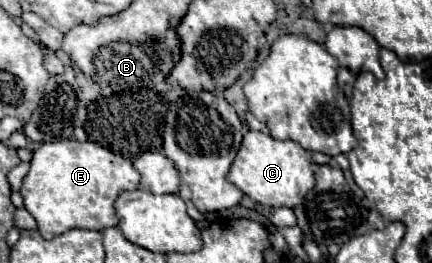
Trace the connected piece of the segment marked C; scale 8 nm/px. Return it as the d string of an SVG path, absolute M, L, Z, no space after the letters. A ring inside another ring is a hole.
M248 130L228 172L228 180L262 206L294 208L314 186L310 152L292 140L276 140L270 134Z

